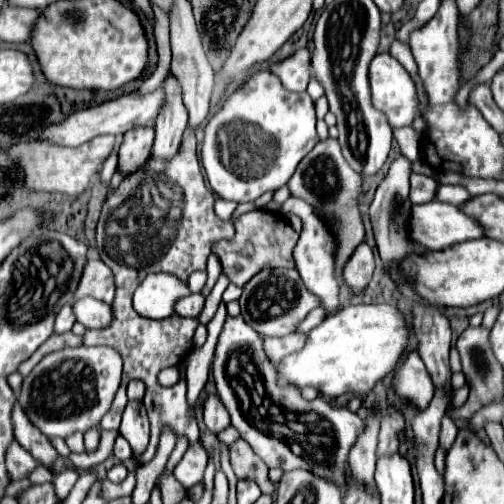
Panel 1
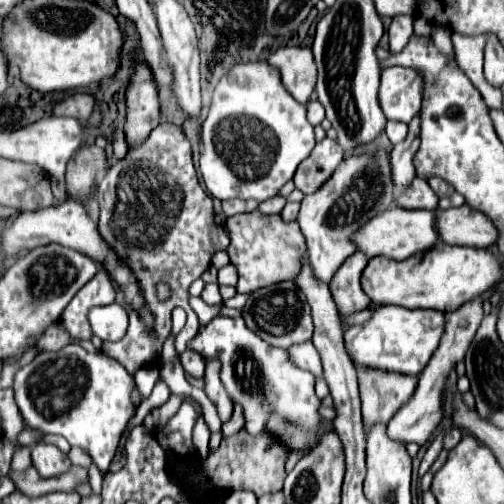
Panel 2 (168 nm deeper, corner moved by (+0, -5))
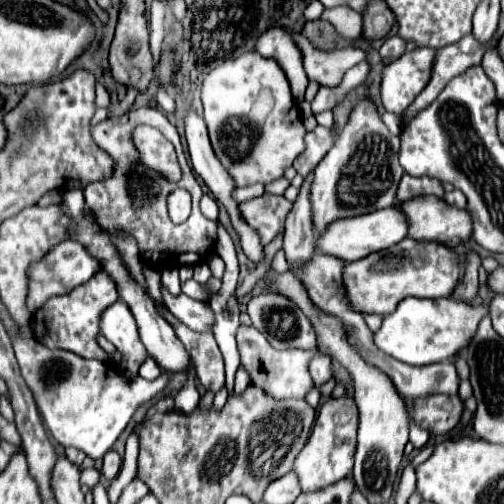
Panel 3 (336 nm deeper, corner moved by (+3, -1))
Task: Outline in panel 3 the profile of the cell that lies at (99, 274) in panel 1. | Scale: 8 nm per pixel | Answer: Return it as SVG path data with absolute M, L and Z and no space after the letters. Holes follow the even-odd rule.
M99 270L89 282L73 288L69 294L51 298L33 316L31 324L33 324L33 332L35 332L37 342L41 342L43 346L47 344L51 348L65 348L65 350L75 352L75 354L79 354L83 358L97 358L97 360L105 362L109 356L95 342L95 338L99 334L99 316L117 298L119 296L117 296L115 282L109 278L109 274L105 274L103 270Z

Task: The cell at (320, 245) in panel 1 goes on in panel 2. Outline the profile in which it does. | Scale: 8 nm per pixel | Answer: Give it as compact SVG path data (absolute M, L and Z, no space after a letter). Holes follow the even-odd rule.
M376 150L374 154L348 156L340 162L334 174L314 192L304 196L298 214L298 224L306 238L308 260L314 268L314 276L322 282L330 282L338 266L354 254L350 236L370 218L394 206L394 184L390 174L390 156L386 150Z

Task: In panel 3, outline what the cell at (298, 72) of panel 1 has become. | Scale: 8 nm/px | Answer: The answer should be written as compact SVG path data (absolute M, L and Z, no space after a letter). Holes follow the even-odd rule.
M269 28L259 40L257 48L259 54L265 58L273 58L279 62L283 72L287 74L287 80L291 84L293 98L297 102L303 102L309 78L303 68L303 52L299 44L293 40L293 36L281 28Z

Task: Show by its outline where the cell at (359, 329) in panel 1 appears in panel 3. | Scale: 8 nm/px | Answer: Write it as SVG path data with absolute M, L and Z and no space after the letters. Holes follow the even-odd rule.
M405 298L393 314L383 318L381 328L373 332L373 344L381 352L411 366L435 364L463 350L467 342L471 342L471 338L475 336L477 324L485 314L487 314L487 306L479 306L479 304L473 306L451 298L441 298L441 300Z

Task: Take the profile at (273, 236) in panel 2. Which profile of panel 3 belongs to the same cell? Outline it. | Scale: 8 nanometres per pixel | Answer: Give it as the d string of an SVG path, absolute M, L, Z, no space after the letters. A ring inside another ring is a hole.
M265 192L259 198L243 202L239 212L245 224L257 230L261 244L267 246L277 234L285 230L285 218L291 208L293 204L285 196L273 196Z

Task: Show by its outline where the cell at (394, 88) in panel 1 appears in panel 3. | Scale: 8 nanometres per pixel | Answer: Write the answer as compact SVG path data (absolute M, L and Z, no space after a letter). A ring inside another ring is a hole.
M417 48L383 68L381 102L387 112L403 114L409 102L421 92L421 86L429 82L431 62L433 56L429 54L429 48Z

